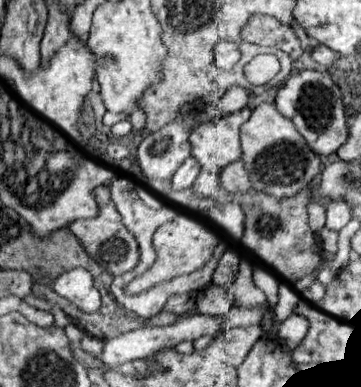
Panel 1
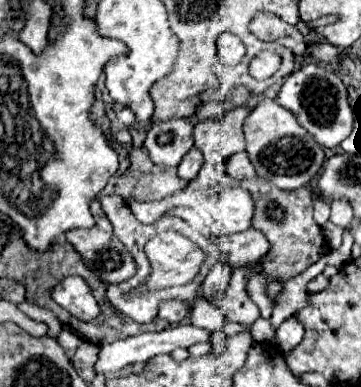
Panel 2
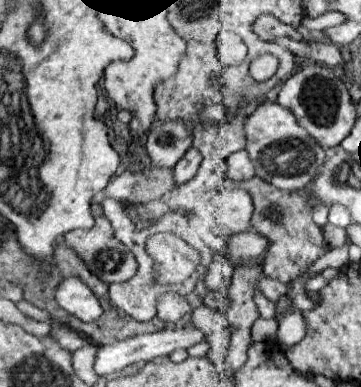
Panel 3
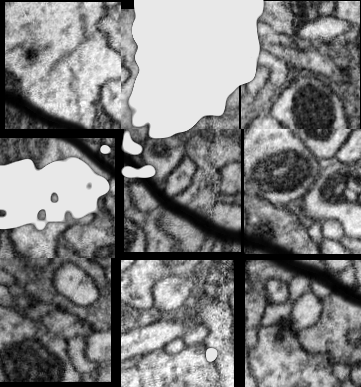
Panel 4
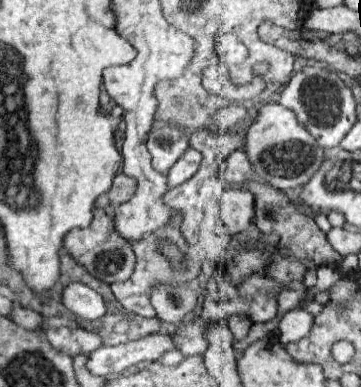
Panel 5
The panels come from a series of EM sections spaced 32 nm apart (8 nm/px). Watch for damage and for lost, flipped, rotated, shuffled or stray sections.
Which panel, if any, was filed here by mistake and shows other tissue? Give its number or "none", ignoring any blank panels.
none

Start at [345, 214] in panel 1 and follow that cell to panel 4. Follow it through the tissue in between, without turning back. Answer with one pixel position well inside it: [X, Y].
[333, 229]

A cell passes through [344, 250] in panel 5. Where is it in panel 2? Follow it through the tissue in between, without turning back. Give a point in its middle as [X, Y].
[333, 233]

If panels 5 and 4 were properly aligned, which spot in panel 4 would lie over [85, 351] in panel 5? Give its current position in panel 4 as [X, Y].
[79, 337]

